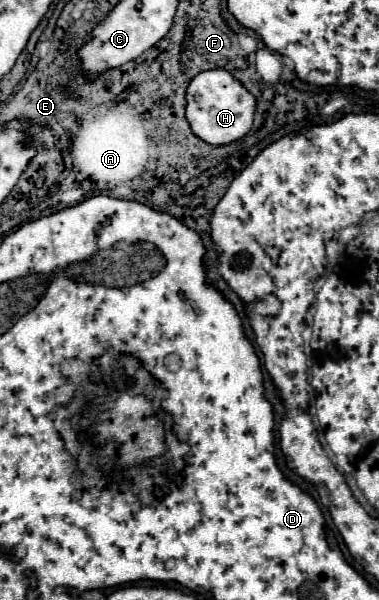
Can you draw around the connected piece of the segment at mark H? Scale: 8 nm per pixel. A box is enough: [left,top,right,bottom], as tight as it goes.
[187,68,255,146]

